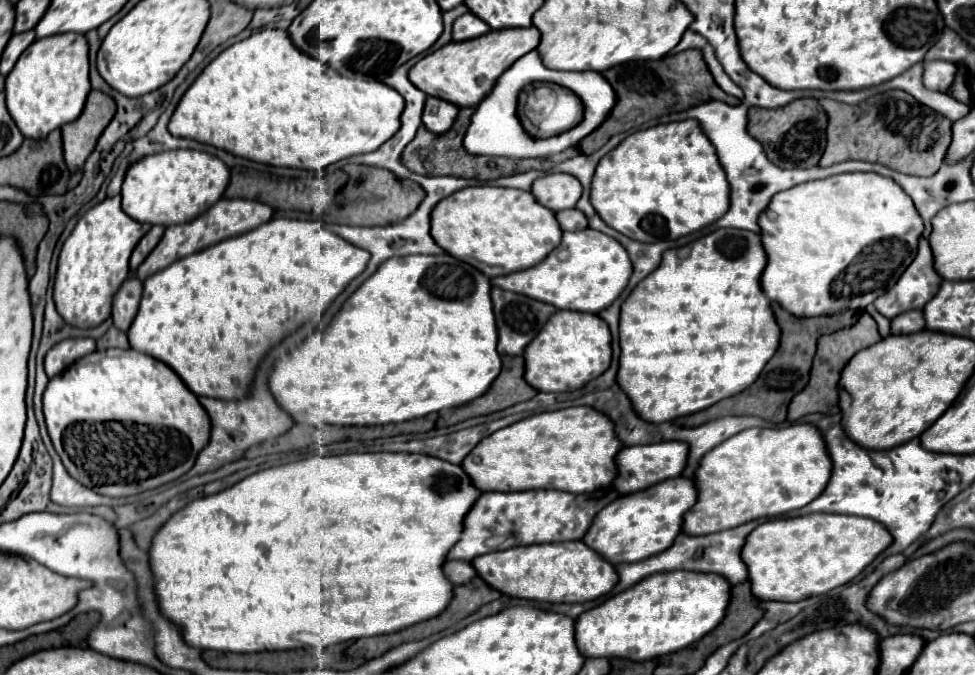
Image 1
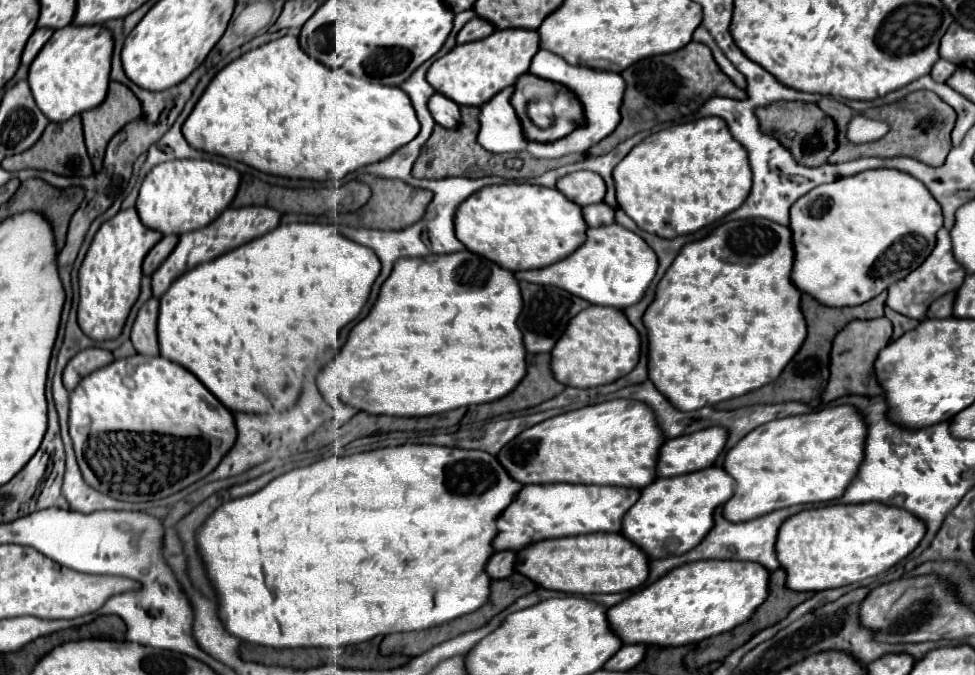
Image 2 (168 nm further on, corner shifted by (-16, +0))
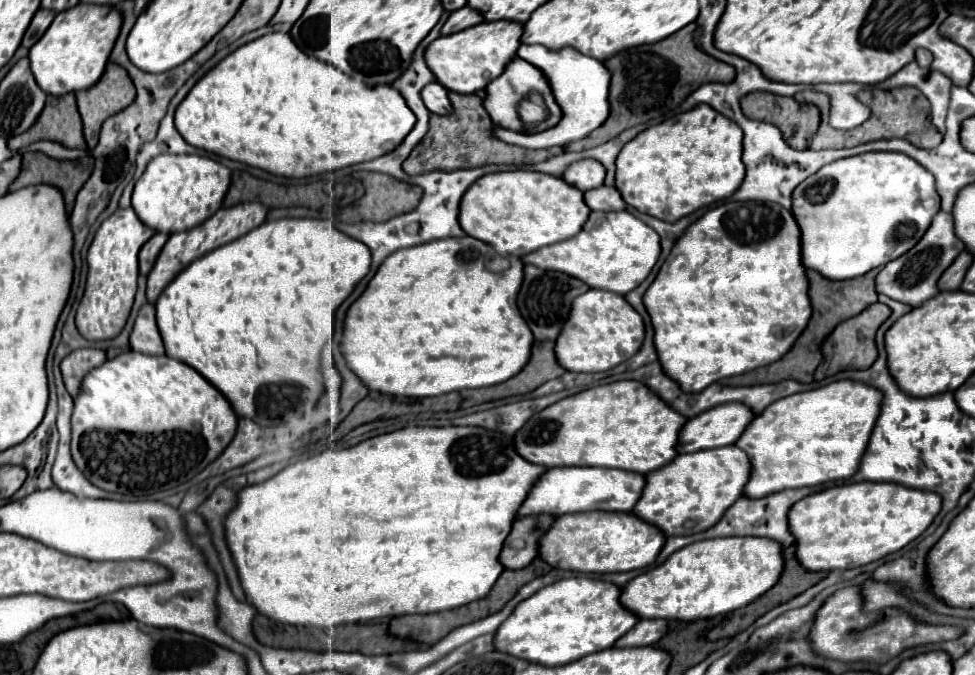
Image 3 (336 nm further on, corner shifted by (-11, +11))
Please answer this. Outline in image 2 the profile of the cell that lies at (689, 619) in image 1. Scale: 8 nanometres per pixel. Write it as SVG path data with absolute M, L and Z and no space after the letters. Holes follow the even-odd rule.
M696 561L668 571L652 585L628 595L622 603L610 607L606 615L610 629L626 645L646 643L658 647L680 647L688 643L698 643L712 635L726 633L736 625L748 621L750 615L764 603L766 597L768 597L768 571L762 565L740 561Z

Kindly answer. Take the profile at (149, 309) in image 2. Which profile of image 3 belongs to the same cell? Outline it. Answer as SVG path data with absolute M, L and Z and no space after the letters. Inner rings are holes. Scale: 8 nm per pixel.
M145 304L139 310L139 316L135 320L135 328L131 332L129 342L135 352L143 352L143 354L151 354L151 356L165 354L163 340L157 330L157 322L155 322L155 306L153 304Z

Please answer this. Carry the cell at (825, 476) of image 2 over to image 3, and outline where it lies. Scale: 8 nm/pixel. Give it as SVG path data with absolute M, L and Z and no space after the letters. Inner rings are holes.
M835 380L767 406L735 442L753 462L745 496L763 498L787 488L849 480L859 470L871 430L881 414L881 400L881 390L865 382Z

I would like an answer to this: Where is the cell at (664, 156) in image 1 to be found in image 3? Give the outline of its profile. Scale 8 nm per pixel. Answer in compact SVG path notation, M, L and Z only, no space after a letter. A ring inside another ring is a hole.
M699 104L689 112L643 130L623 146L617 156L617 190L623 194L623 200L639 212L651 214L665 222L675 222L699 210L701 206L729 198L741 186L745 178L745 164L741 162L741 140L743 132L735 122L707 104Z

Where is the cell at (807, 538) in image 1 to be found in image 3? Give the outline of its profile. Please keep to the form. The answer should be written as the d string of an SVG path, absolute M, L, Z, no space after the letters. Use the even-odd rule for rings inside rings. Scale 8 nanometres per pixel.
M855 482L825 488L799 500L789 510L789 526L791 532L795 532L793 536L797 538L797 558L807 570L843 570L881 560L921 536L939 514L941 504L943 498L937 492L907 488L895 482Z

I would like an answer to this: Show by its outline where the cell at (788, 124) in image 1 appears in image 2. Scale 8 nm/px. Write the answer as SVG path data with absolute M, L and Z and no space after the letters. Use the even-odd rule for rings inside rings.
M772 103L768 107L758 107L756 117L760 121L760 129L776 137L792 153L798 165L820 167L836 149L836 125L816 103Z

